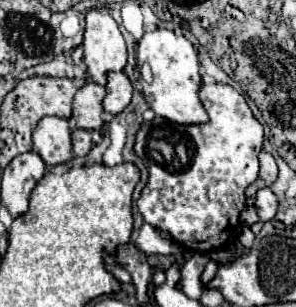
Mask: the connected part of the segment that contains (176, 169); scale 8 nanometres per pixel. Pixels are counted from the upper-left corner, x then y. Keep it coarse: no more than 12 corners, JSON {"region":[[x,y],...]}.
{"region":[[231,85],[205,125],[141,125],[145,223],[211,253],[241,225],[263,127]]}

